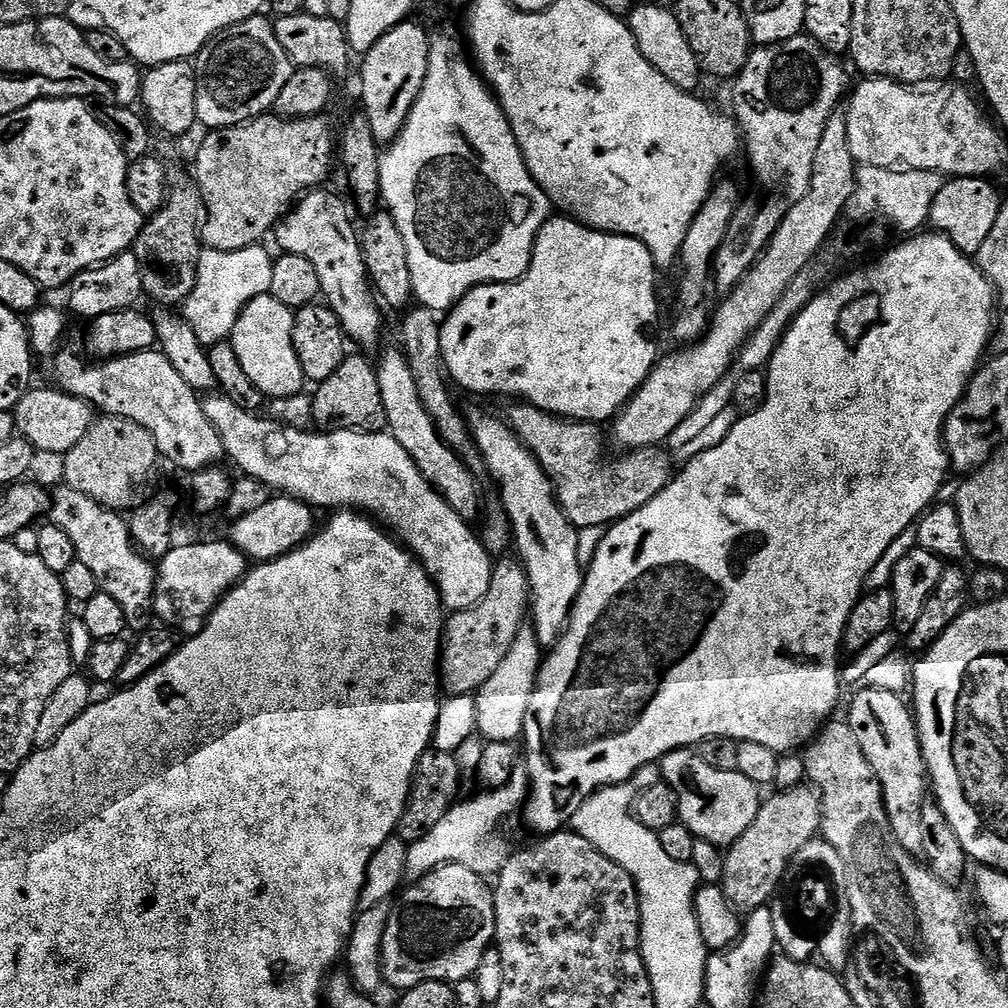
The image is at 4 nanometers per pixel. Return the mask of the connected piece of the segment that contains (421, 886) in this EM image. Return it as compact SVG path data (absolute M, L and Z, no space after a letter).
M466 866L436 868L405 887L395 901L382 938L384 984L407 990L424 980L471 980L495 939L496 897L489 881Z

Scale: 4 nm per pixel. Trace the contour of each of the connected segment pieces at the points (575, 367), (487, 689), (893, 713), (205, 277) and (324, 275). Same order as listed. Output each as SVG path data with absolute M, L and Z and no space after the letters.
M563 214L553 215L540 227L536 244L532 247L532 261L519 280L514 280L511 284L480 284L470 289L443 317L440 325L442 358L451 383L457 389L465 388L480 396L516 396L512 398L565 420L611 421L629 398L644 385L658 359L656 323L660 320L660 304L656 301L656 272L658 273L658 265L654 262L652 252L641 240L614 236L610 232L595 232L593 228L587 228Z
M526 624L520 628L518 637L514 638L514 643L501 665L475 693L477 731L484 736L485 741L515 743L523 735L529 700L535 692L543 657L544 649L537 640L535 629Z
M862 690L853 697L846 719L850 730L854 730L855 736L858 737L862 754L866 754L866 762L870 762L882 786L884 805L894 834L912 856L923 857L925 843L922 806L926 803L927 796L924 795L929 795L930 792L930 777L924 766L913 709L901 693L890 690Z
M260 244L229 252L213 248L201 251L196 285L182 305L183 318L190 322L194 334L198 334L200 344L225 343L231 337L244 307L254 298L269 295L270 277L274 274L273 259L273 253L268 253Z
M309 190L301 195L292 211L286 213L276 225L276 244L281 253L298 254L298 258L306 258L306 262L314 266L323 303L338 318L345 337L349 341L357 340L360 344L376 344L380 340L381 305L372 285L368 283L358 228L352 225L353 213L349 205L344 205L334 193L324 191Z

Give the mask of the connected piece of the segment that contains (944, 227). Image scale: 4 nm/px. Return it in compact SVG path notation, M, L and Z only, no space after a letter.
M957 176L949 179L937 192L930 206L929 221L939 235L945 236L952 245L965 256L975 257L976 251L986 242L994 221L998 219L998 210L1002 199L996 193L991 179L982 176Z

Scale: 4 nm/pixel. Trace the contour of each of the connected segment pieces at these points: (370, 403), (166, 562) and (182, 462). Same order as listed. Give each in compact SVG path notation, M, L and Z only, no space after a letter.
M349 355L342 366L326 378L326 382L315 385L311 397L314 406L312 423L317 429L355 428L358 432L382 432L388 427L373 361L368 361L364 356Z
M227 539L212 540L209 544L177 543L158 562L156 601L153 613L165 625L175 625L181 633L195 634L220 605L220 600L249 571L250 561Z
M159 350L146 352L131 352L129 356L114 356L101 359L96 364L88 364L84 368L84 360L75 356L72 352L60 352L56 361L52 364L52 376L55 387L61 392L68 392L80 400L91 404L97 413L109 416L121 416L130 422L138 422L150 434L156 443L156 451L161 457L164 456L176 468L181 468L185 474L191 474L219 465L225 459L226 453L222 446L222 438L214 426L210 426L210 418L206 418L201 397L195 388L191 388L180 375L174 366L164 357Z

